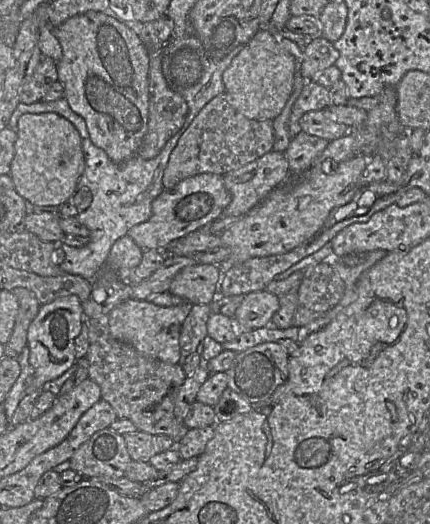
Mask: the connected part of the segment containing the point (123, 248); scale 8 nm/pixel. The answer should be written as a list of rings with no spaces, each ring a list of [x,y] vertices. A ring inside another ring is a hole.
[[[129,236],[119,238],[111,247],[106,260],[106,268],[113,270],[119,279],[128,280],[139,266],[144,251]]]

